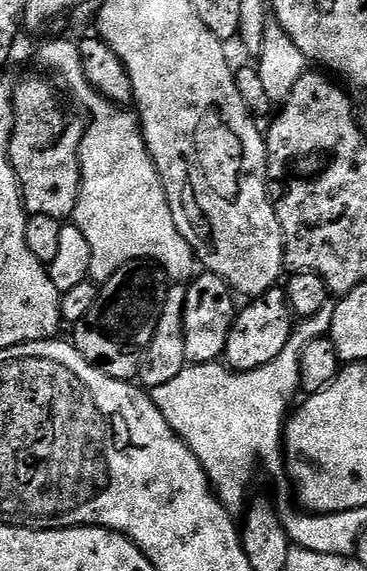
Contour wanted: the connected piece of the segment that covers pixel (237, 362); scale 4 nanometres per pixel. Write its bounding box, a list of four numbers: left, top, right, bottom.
[224,288,296,370]

